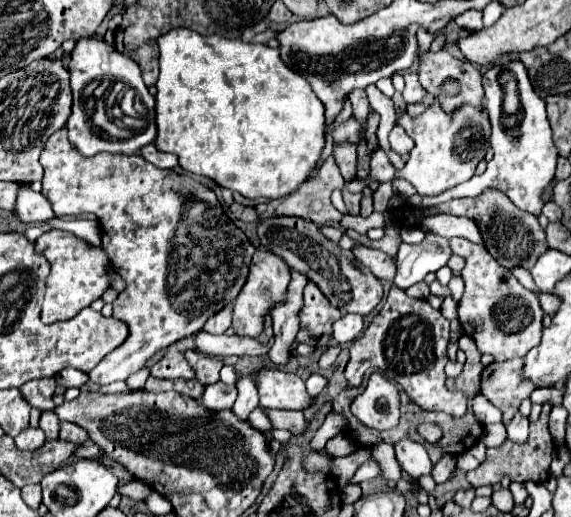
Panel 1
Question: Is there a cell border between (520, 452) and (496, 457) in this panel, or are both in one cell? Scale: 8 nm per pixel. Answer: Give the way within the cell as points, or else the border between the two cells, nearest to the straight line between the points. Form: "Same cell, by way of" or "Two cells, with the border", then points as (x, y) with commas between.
Same cell, by way of (510, 458)

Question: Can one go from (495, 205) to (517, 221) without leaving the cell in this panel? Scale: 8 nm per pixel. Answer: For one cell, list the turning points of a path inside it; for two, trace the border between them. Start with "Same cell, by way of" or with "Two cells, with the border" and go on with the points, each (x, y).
Same cell, by way of (504, 218)

